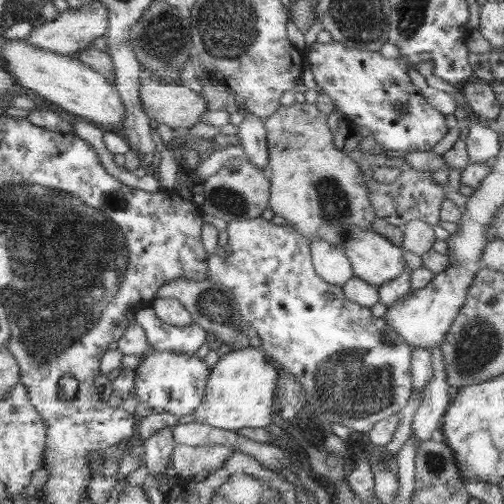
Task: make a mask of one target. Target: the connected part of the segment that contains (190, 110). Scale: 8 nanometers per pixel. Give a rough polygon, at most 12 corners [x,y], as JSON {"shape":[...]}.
{"shape":[[145,70],[140,92],[150,119],[190,129],[207,102],[185,84]]}

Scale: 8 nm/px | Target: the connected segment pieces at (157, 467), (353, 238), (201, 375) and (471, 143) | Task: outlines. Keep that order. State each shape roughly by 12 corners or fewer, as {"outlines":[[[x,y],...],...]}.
{"outlines":[[[173,427],[143,442],[151,475],[165,474],[178,442]],[[369,230],[341,248],[352,276],[379,286],[405,270],[403,250]],[[195,353],[141,360],[137,398],[178,417],[195,414],[209,368]],[[469,107],[468,163],[490,164],[500,140]]]}

